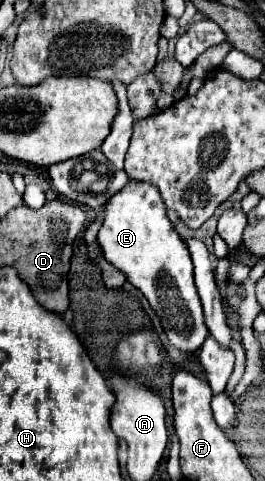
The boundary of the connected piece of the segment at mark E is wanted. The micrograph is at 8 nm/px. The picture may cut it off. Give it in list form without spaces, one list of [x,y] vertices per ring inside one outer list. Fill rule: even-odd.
[[[129,179],[129,183],[103,205],[103,225],[97,233],[97,243],[105,253],[105,259],[125,273],[127,281],[147,297],[165,327],[169,343],[181,351],[197,351],[209,331],[193,283],[193,263],[185,241],[167,217],[157,187]]]

